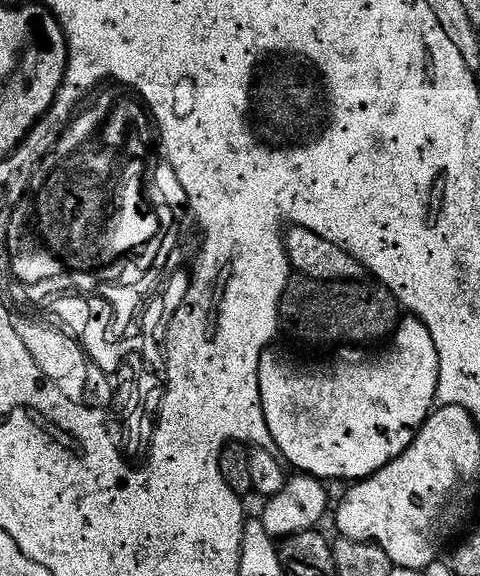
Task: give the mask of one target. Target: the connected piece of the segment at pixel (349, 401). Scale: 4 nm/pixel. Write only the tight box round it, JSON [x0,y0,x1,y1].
[258,316,438,480]

